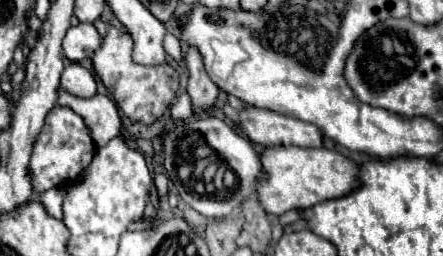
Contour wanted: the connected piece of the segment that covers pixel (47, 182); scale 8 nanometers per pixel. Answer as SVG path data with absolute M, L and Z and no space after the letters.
M54 106L42 126L42 132L34 140L32 156L30 156L30 176L32 176L32 190L36 194L42 194L56 186L68 186L72 184L78 174L90 164L92 156L96 152L96 144L82 120L74 110L66 106Z

